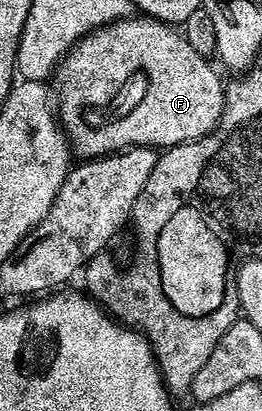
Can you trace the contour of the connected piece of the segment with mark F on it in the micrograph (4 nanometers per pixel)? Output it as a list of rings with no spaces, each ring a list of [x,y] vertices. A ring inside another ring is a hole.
[[[147,16],[136,17],[120,18],[90,32],[73,46],[54,71],[58,117],[73,151],[81,159],[103,158],[131,146],[180,146],[206,136],[220,122],[226,86],[216,75],[217,67],[212,67],[207,57],[191,47],[175,25]],[[139,70],[148,77],[148,87],[136,107],[113,122],[91,126],[84,113],[91,106],[106,105],[127,84],[128,77]]]

